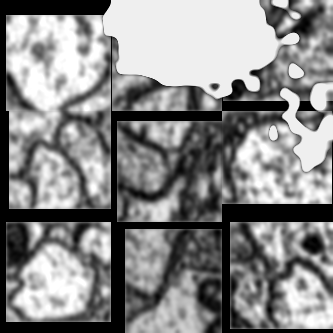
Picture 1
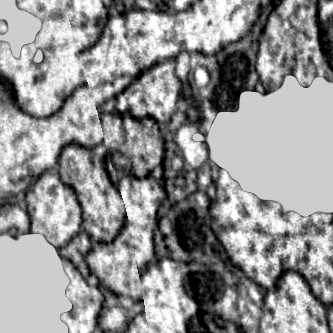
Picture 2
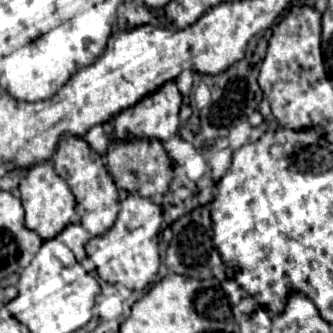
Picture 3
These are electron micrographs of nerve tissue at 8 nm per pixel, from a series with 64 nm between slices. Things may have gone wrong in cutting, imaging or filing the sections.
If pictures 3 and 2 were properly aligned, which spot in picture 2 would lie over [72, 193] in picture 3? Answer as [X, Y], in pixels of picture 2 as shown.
[76, 208]

